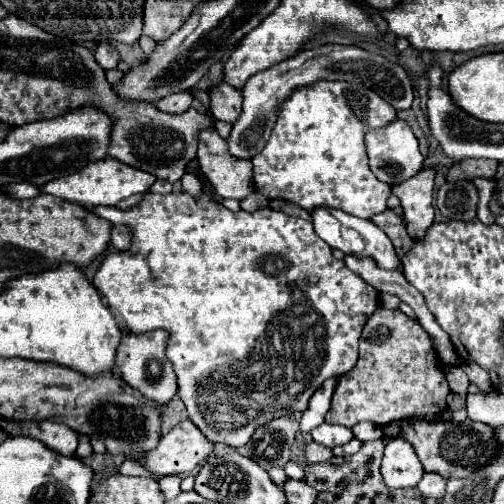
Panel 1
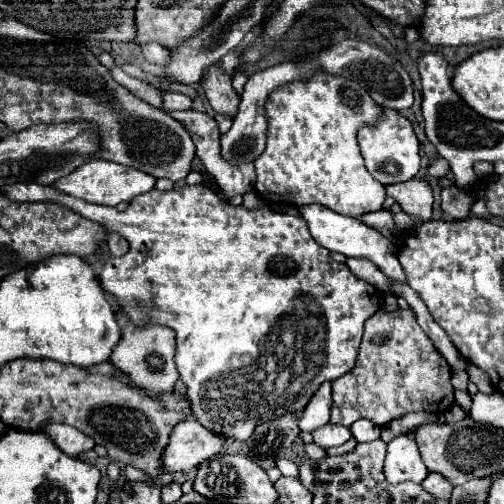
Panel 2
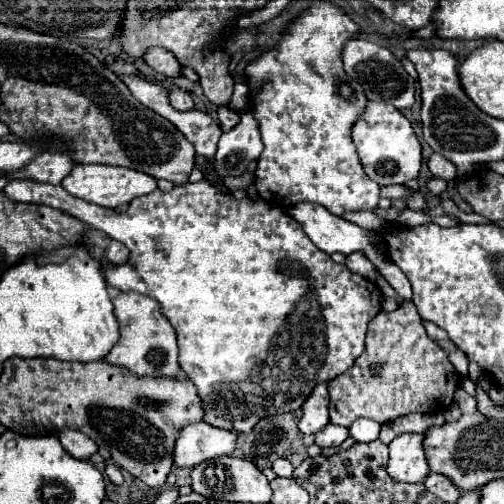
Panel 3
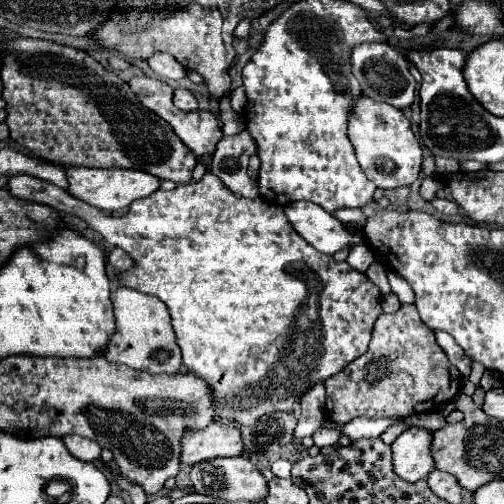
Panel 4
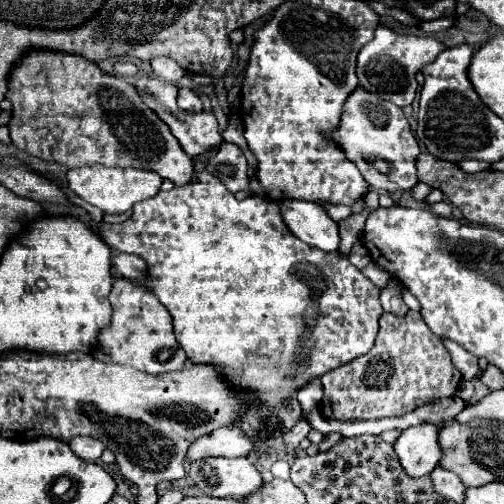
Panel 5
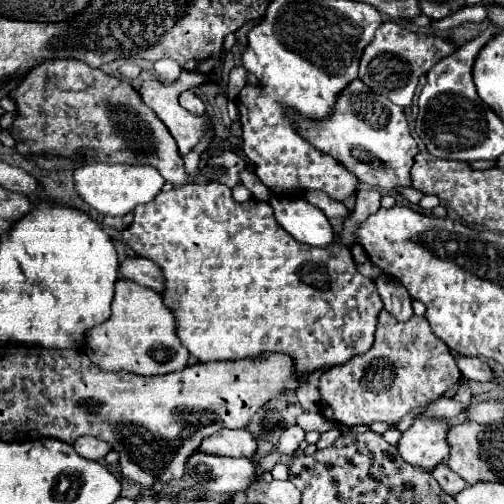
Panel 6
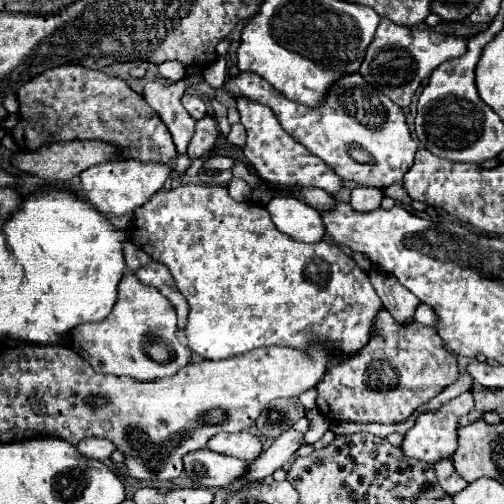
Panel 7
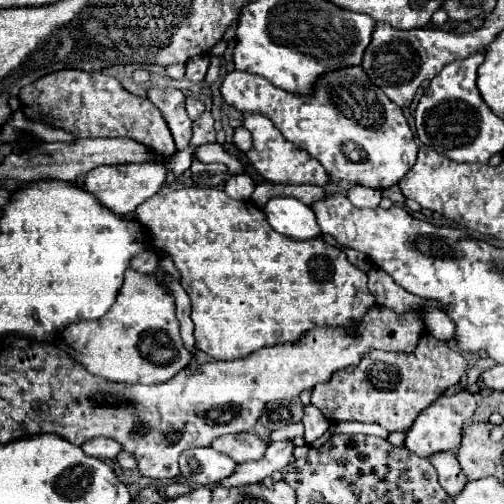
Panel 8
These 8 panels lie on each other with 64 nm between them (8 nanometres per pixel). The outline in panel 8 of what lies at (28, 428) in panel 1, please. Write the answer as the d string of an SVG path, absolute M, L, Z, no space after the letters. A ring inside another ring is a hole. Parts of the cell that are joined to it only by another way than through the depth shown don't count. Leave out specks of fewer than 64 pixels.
M92 438L92 440L84 442L80 448L84 448L84 452L88 456L96 456L100 460L114 460L118 456L118 452L122 452L120 444L116 444L114 440L108 440L108 438Z

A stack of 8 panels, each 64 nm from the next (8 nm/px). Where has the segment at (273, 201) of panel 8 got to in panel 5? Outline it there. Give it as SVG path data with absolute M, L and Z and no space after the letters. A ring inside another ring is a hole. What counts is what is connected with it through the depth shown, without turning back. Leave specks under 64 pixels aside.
M282 200L280 210L296 238L324 252L334 252L340 246L338 224L322 206L306 200Z

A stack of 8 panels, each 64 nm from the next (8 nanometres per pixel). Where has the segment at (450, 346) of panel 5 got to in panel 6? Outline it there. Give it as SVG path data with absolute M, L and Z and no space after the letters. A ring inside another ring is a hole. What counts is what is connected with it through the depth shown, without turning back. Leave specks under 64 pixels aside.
M458 354L456 364L458 364L458 368L466 380L480 380L480 382L492 382L494 380L494 374L488 368L488 364L480 362L478 358Z

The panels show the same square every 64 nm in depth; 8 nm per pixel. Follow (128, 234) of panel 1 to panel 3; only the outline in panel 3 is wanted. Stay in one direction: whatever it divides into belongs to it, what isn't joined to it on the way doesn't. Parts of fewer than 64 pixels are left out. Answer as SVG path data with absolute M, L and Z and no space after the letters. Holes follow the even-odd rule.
M110 240L110 248L108 248L106 256L112 264L122 264L124 260L128 260L128 248L124 244L120 244L118 240Z

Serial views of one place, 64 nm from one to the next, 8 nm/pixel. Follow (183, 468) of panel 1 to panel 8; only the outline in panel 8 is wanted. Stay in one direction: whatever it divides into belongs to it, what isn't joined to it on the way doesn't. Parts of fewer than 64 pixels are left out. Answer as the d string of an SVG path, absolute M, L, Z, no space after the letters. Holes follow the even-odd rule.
M242 432L242 434L226 434L216 438L210 444L214 450L234 458L236 462L248 462L248 460L260 460L260 456L266 452L266 442L260 440L252 432Z

